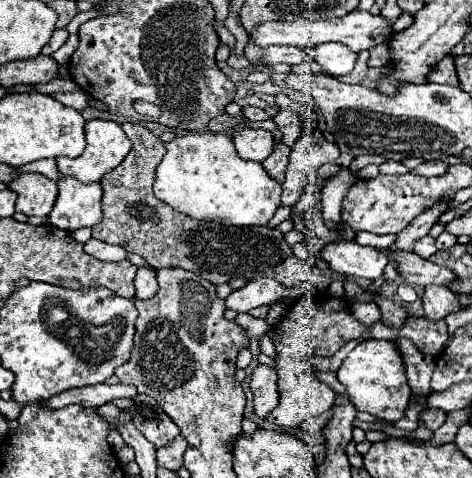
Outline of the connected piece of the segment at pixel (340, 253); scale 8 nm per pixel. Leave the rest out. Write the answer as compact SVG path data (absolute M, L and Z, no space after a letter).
M345 240L323 246L321 252L317 252L317 256L327 260L333 272L339 272L345 276L369 278L369 280L381 278L389 262L385 250L361 246L357 242L345 242Z

